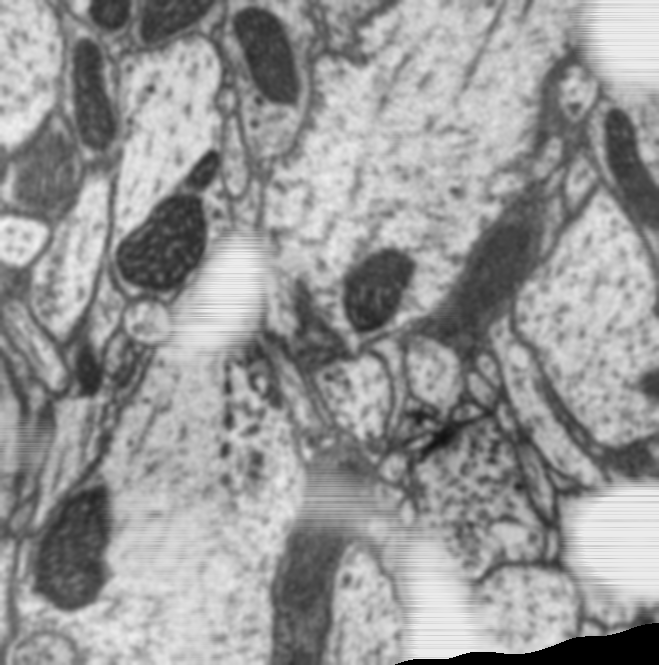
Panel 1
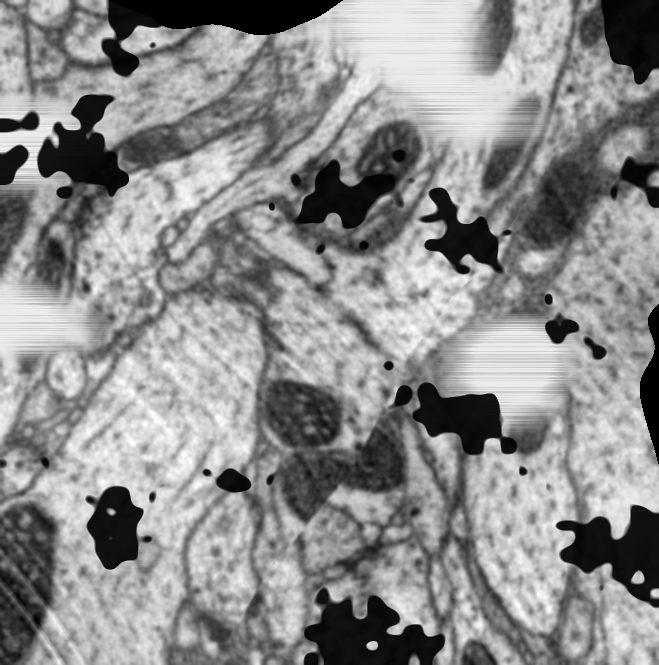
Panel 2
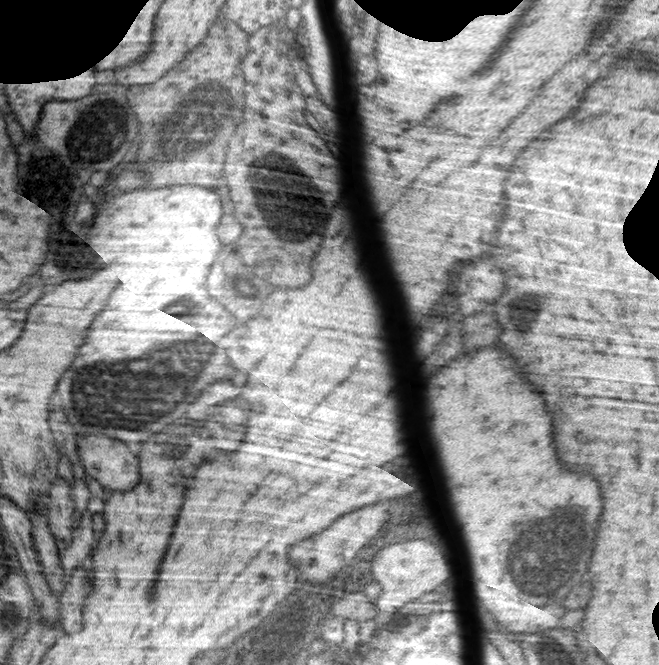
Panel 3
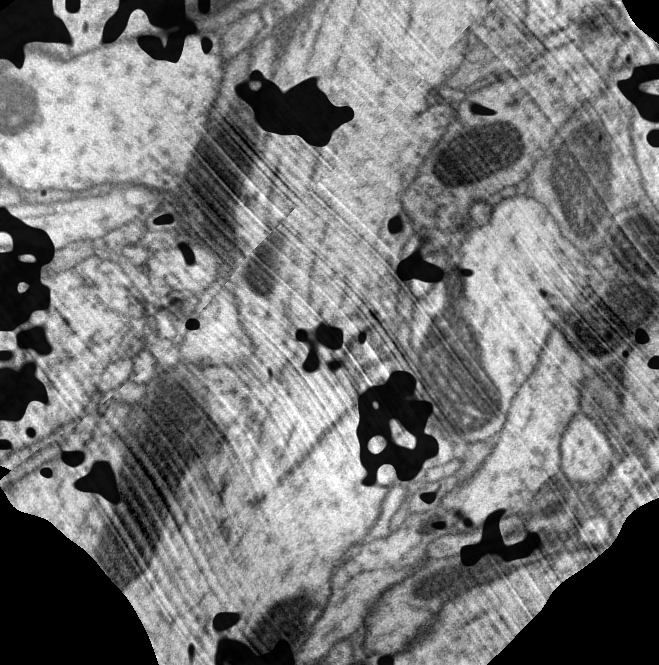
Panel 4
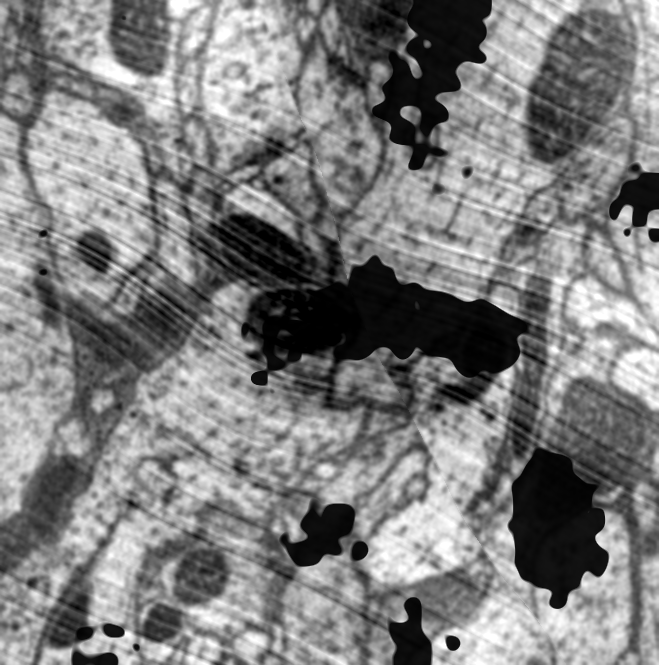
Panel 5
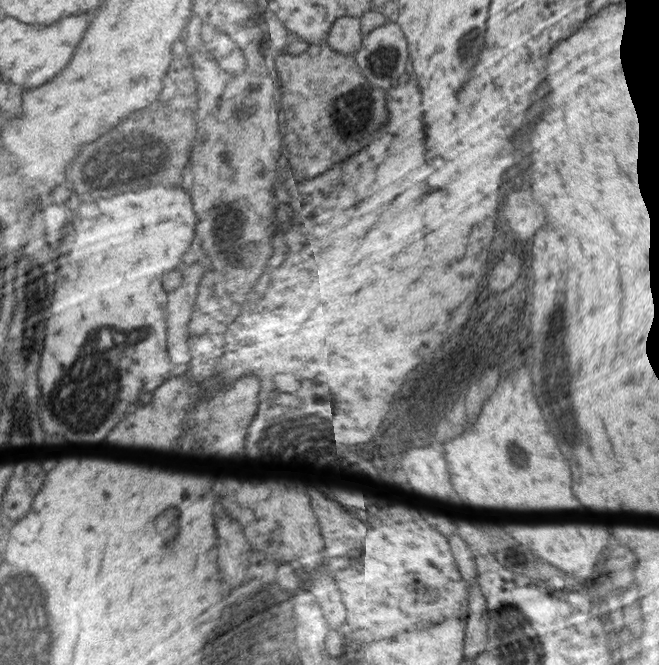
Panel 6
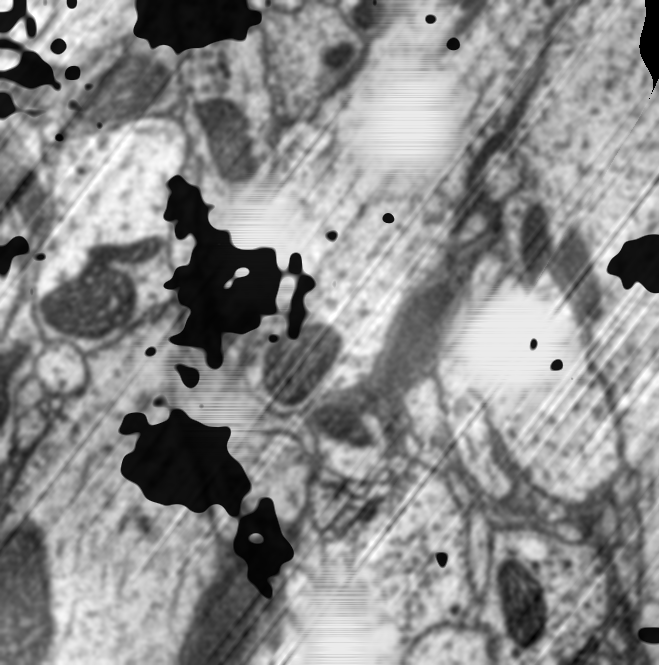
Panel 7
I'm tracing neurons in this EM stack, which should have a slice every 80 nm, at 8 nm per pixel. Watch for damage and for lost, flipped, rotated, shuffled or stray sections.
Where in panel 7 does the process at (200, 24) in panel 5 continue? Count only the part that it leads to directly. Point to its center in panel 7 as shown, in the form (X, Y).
(479, 558)

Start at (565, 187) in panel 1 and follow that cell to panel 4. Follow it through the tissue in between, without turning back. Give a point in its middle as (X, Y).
(236, 36)

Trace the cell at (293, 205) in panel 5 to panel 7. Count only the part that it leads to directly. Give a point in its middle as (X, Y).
(327, 503)

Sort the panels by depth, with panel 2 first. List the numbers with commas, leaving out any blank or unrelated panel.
2, 5, 6, 7, 1, 4, 3

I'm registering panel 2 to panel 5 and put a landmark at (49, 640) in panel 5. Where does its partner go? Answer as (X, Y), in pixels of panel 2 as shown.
(543, 101)

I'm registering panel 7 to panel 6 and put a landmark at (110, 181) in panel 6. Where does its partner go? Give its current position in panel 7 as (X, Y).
(102, 114)

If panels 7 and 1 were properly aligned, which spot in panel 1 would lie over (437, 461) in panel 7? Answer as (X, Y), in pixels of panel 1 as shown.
(491, 411)

